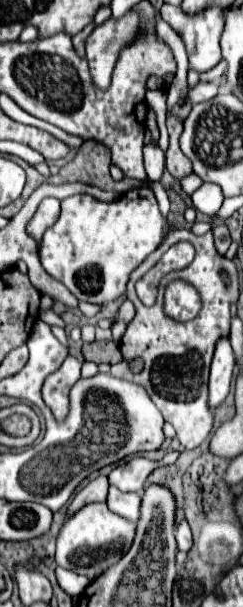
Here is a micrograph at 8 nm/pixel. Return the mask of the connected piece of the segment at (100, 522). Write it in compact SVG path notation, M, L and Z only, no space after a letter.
M91 503L63 523L57 537L55 561L59 567L85 575L93 581L129 551L133 535L135 535L135 523L111 513L107 503Z

